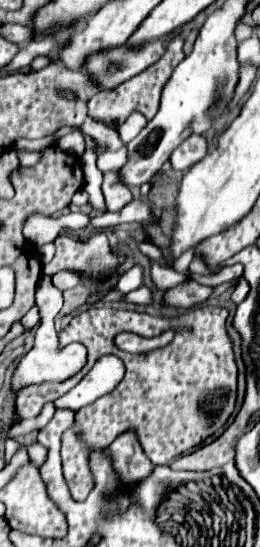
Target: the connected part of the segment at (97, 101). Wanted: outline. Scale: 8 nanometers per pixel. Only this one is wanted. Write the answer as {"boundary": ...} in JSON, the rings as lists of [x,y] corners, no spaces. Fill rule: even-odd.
{"boundary":[[[174,38],[174,40],[168,44],[166,54],[164,54],[156,64],[152,64],[148,70],[140,72],[138,76],[130,78],[128,82],[122,82],[120,86],[112,88],[112,90],[102,90],[102,92],[98,92],[96,96],[92,96],[90,102],[88,102],[88,114],[90,114],[92,118],[104,122],[104,124],[110,126],[110,128],[118,128],[118,126],[128,118],[128,114],[134,112],[134,110],[142,112],[148,120],[152,120],[154,114],[158,112],[158,106],[160,106],[160,94],[162,94],[164,82],[168,82],[168,76],[172,74],[172,70],[174,70],[174,68],[184,60],[184,56],[186,56],[184,50],[182,50],[182,44],[184,44],[182,38]]]}

